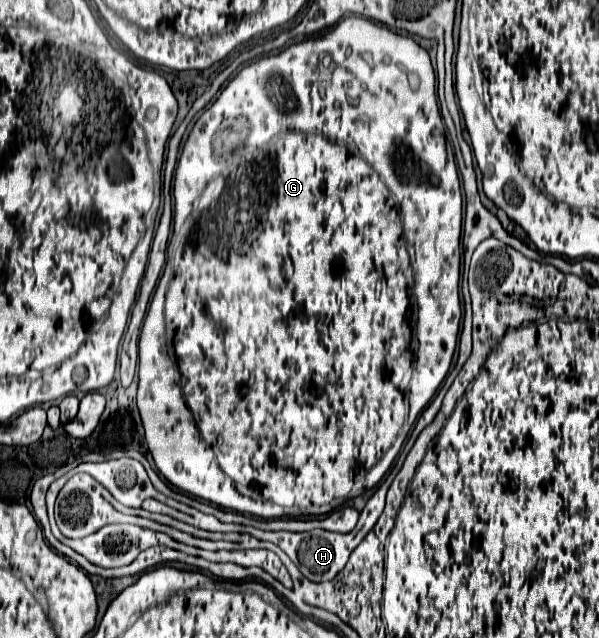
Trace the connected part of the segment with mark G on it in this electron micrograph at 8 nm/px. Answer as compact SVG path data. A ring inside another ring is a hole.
M348 16L342 18L336 26L332 26L326 34L318 38L296 42L286 50L278 52L278 56L264 56L260 60L250 62L230 80L230 84L212 106L204 110L202 116L196 120L190 136L182 146L176 164L172 194L174 194L174 230L176 226L180 226L180 243L183 243L184 250L180 264L176 266L176 273L172 274L170 270L166 270L156 286L156 294L152 296L148 314L144 318L144 326L140 330L140 354L138 354L136 404L146 432L146 444L158 472L182 492L212 502L224 510L236 510L240 514L274 520L274 518L327 515L348 500L376 487L390 471L368 500L366 508L362 510L358 526L350 532L350 534L367 535L376 524L378 516L382 514L387 491L402 468L418 435L434 420L446 392L468 359L460 364L460 340L464 338L464 332L468 330L472 338L472 305L467 274L472 256L468 262L464 260L463 197L456 162L454 162L454 152L452 146L448 146L446 142L446 128L436 98L436 76L428 52L420 44L416 44L410 36L396 34L390 28L374 24L362 16ZM228 118L236 118L234 132L244 130L246 138L242 140L240 148L232 152L232 156L226 156L226 160L218 162L220 172L216 174L218 166L208 140L214 138L220 124ZM410 290L418 304L416 354L414 350L410 354L410 316L408 316ZM458 335L459 355L454 357L455 350L458 350L456 349ZM314 370L332 370L320 394L312 392Z

